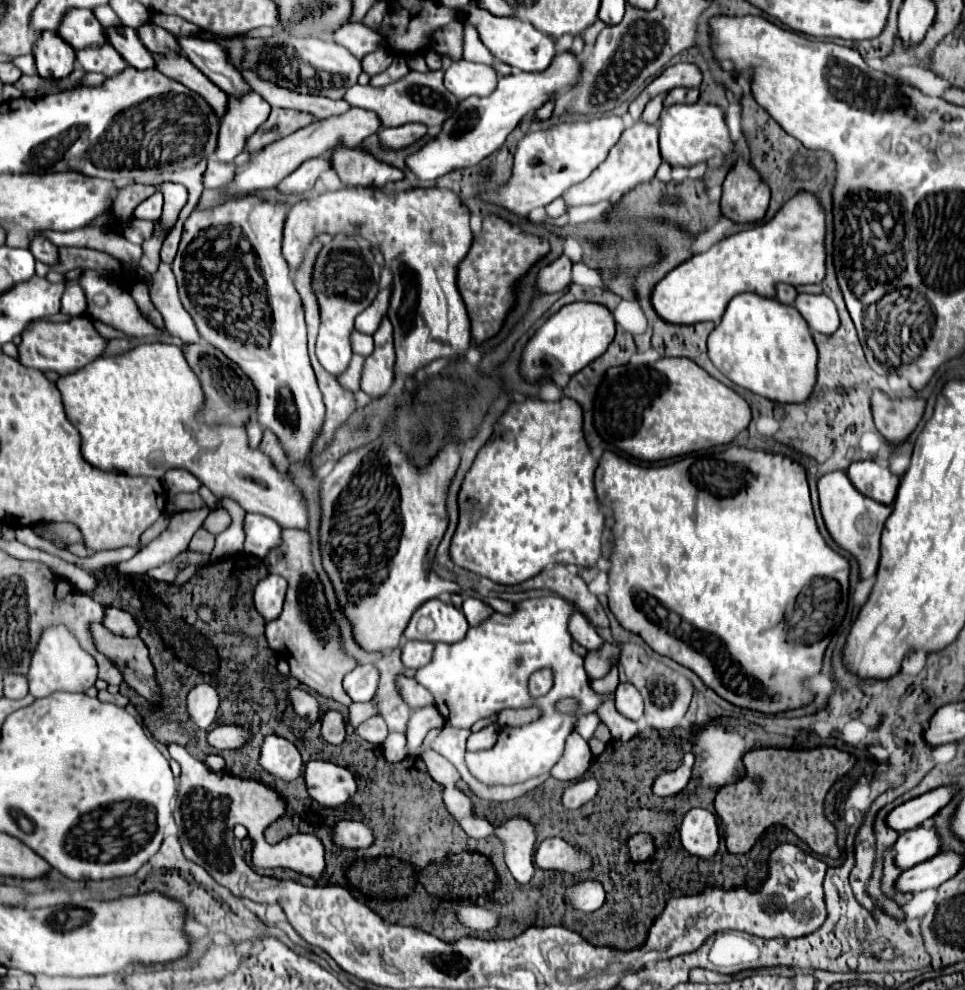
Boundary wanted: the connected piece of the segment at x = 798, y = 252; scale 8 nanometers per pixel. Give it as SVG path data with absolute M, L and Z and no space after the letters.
M798 192L768 222L742 230L668 272L654 288L652 304L666 322L720 322L728 302L742 292L776 296L776 284L820 284L826 276L826 216L814 194Z

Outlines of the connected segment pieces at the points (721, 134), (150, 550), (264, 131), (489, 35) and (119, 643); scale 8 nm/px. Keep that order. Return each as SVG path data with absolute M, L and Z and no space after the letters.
M674 104L664 108L660 116L660 154L670 166L692 168L714 156L728 156L732 146L734 142L724 122L724 112L714 104Z
M204 504L198 510L180 512L178 516L172 516L170 526L156 540L146 544L128 562L118 564L118 572L120 574L144 574L156 566L162 566L164 562L170 562L174 556L186 550L190 538L202 526L208 514L210 514L210 508Z
M274 108L270 118L260 126L260 130L256 130L256 134L248 138L246 150L248 152L262 150L270 142L276 142L276 140L296 132L298 128L308 126L312 120L316 120L316 118L312 118L312 114L304 114L304 112L298 112L298 110Z
M472 2L466 4L464 8L460 8L460 18L462 18L462 22L472 24L478 30L482 44L494 54L494 58L498 58L500 62L510 64L514 68L520 68L524 72L542 72L556 56L554 40L548 34L542 34L540 30L536 30L530 22L522 22L512 16L488 14L486 10L476 8Z
M92 624L92 638L98 652L102 652L124 676L126 684L134 688L148 702L158 702L158 686L154 680L154 666L148 658L148 648L140 638L124 638L106 630L102 624Z

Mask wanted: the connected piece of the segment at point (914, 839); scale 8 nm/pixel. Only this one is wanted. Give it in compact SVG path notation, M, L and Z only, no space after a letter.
M912 828L898 836L894 844L894 864L900 870L912 868L924 860L934 858L940 852L940 840L934 828Z

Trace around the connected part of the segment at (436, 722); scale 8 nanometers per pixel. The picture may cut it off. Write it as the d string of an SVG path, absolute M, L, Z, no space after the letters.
M434 706L412 710L412 718L408 720L408 730L406 730L408 754L416 754L416 748L422 744L424 736L432 728L442 728L442 726L444 726L444 718Z

